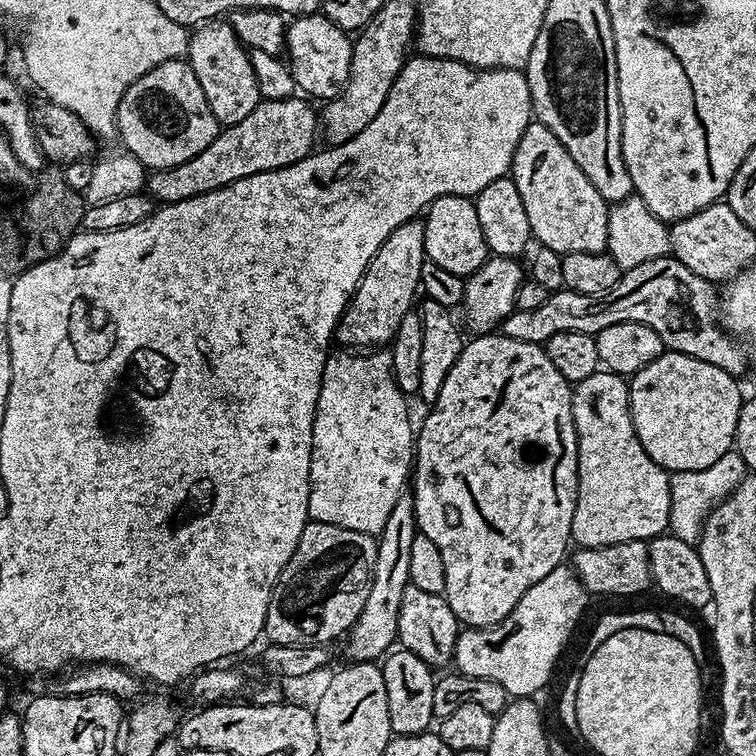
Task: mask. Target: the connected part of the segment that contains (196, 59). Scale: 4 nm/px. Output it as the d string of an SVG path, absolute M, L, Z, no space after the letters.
M215 20L193 31L189 37L187 60L194 70L211 112L223 127L236 125L260 103L260 87L251 55L233 32L231 23Z

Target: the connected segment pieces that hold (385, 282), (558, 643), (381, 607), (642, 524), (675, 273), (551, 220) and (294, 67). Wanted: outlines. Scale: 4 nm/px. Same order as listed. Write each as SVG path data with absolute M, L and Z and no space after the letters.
M407 220L374 254L362 282L346 306L344 316L336 327L335 339L352 350L376 350L391 345L402 318L413 311L416 292L421 291L420 275L426 257L424 255L424 221Z
M567 563L559 564L542 582L534 582L518 606L492 628L465 627L456 638L454 668L459 675L498 682L512 698L532 698L548 684L576 623L588 608L590 594Z
M405 494L398 498L398 502L394 502L394 510L390 510L390 518L386 522L386 526L378 533L370 598L366 602L362 614L353 622L346 636L349 661L379 661L397 643L396 631L398 630L398 614L402 606L402 594L410 582L408 579L410 545L414 543L417 535L416 498L415 495Z
M598 370L590 374L572 390L572 413L576 427L578 450L578 486L572 523L572 540L581 548L610 546L618 542L643 540L651 542L668 527L670 518L669 473L656 464L642 446L632 425L632 411L628 405L629 381L617 372Z
M669 254L662 258L654 258L650 262L642 262L642 266L627 269L620 280L605 296L599 298L590 294L578 294L561 290L553 292L538 306L538 310L516 310L500 323L499 331L510 338L518 338L518 342L530 342L543 345L554 334L562 334L562 330L578 330L593 334L606 330L606 326L614 326L618 322L642 322L650 326L662 338L665 349L669 352L681 352L690 358L698 358L702 362L710 362L710 366L718 366L726 370L726 374L737 378L743 377L743 372L750 367L747 351L739 340L735 340L720 323L718 311L718 292L713 281L703 280L694 270L686 270L682 262Z
M533 122L522 134L518 150L514 150L510 178L518 186L518 194L522 194L522 206L526 206L526 218L530 218L537 245L561 254L607 249L610 205L545 124Z
M313 14L295 17L286 28L286 60L296 79L297 89L313 101L327 102L336 99L343 92L346 82L350 78L353 43L353 37L345 29L339 28L329 16Z

